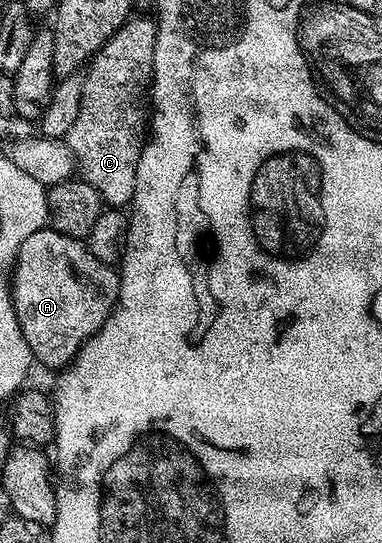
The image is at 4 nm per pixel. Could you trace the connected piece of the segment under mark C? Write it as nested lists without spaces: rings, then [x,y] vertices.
[[[130,17],[122,25],[122,29],[118,29],[110,37],[110,41],[106,41],[102,45],[102,49],[96,56],[87,64],[86,72],[83,76],[84,92],[82,93],[82,105],[78,109],[78,117],[74,121],[74,125],[70,125],[70,133],[66,137],[68,147],[74,153],[76,165],[79,174],[90,185],[94,185],[94,189],[98,189],[101,199],[105,204],[111,205],[116,209],[124,209],[131,204],[132,194],[136,188],[136,174],[138,173],[138,161],[140,154],[146,142],[146,124],[150,119],[150,92],[152,89],[152,62],[154,61],[154,45],[156,44],[156,20],[152,17]]]

